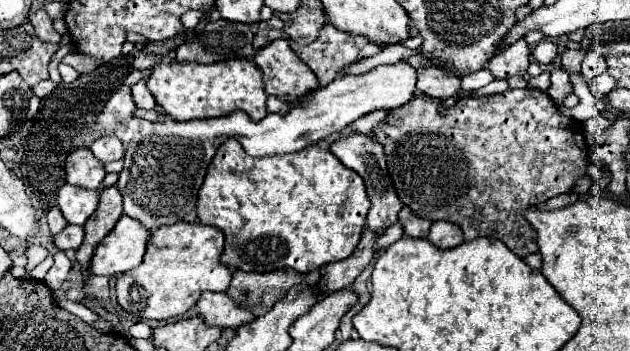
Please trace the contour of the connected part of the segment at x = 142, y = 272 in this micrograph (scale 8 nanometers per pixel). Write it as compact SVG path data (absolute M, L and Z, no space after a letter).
M176 222L160 226L156 234L150 234L148 250L138 268L124 272L116 282L118 304L138 316L152 320L168 320L188 312L200 294L206 290L226 292L232 280L232 272L220 262L224 250L224 236L218 228L206 224Z

